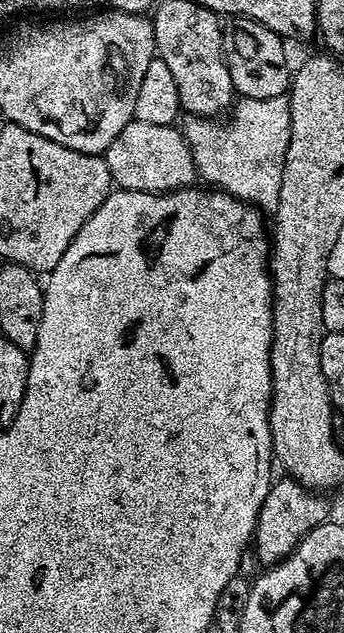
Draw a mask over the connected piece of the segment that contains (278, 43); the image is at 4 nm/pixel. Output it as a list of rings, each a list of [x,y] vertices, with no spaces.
[[[239,17],[231,22],[234,23],[227,25],[222,35],[222,47],[235,91],[242,98],[256,100],[285,95],[290,88],[292,66],[286,63],[287,43],[282,35],[249,18]]]

